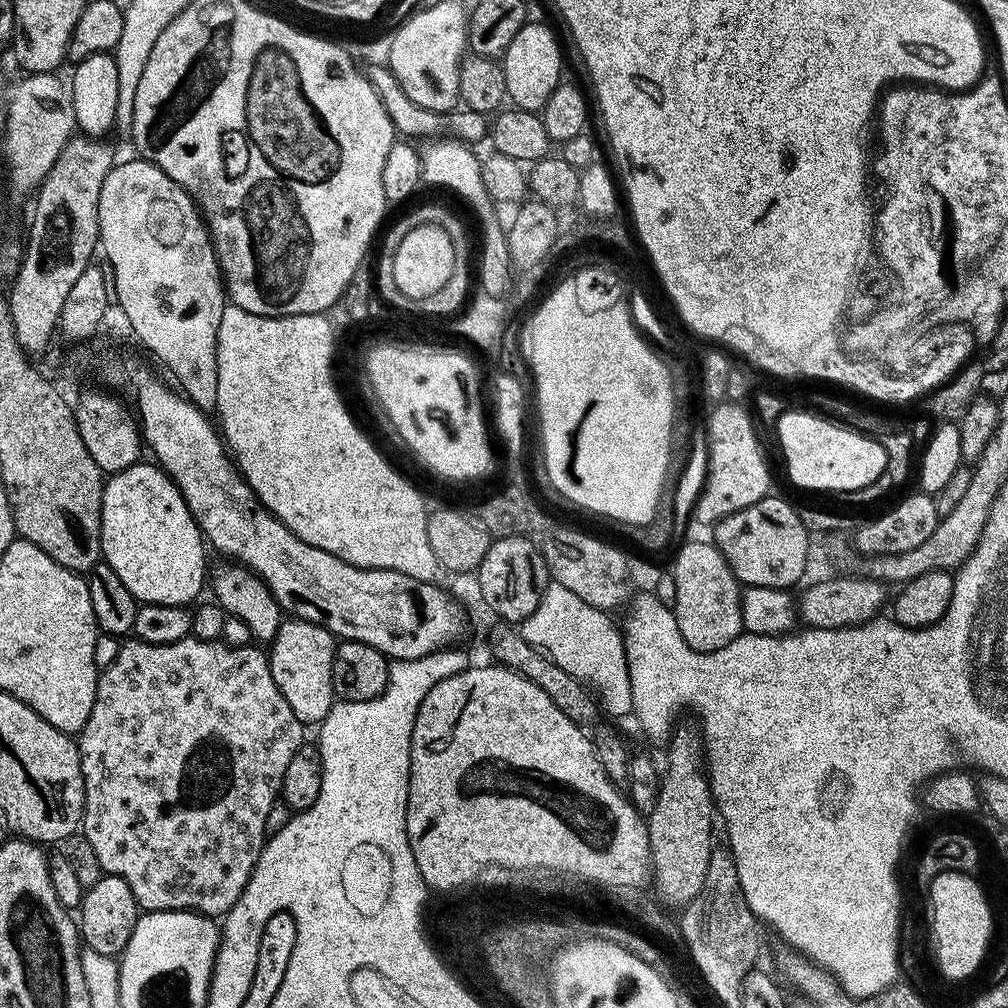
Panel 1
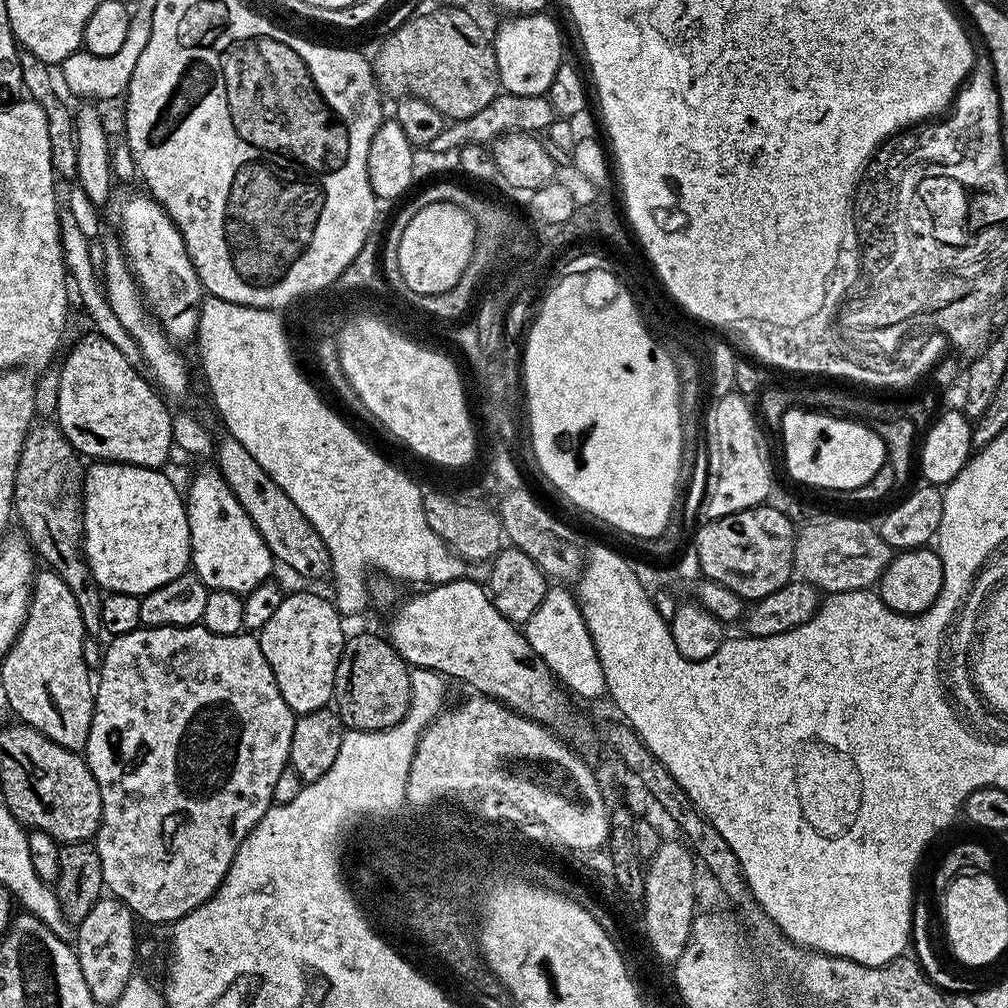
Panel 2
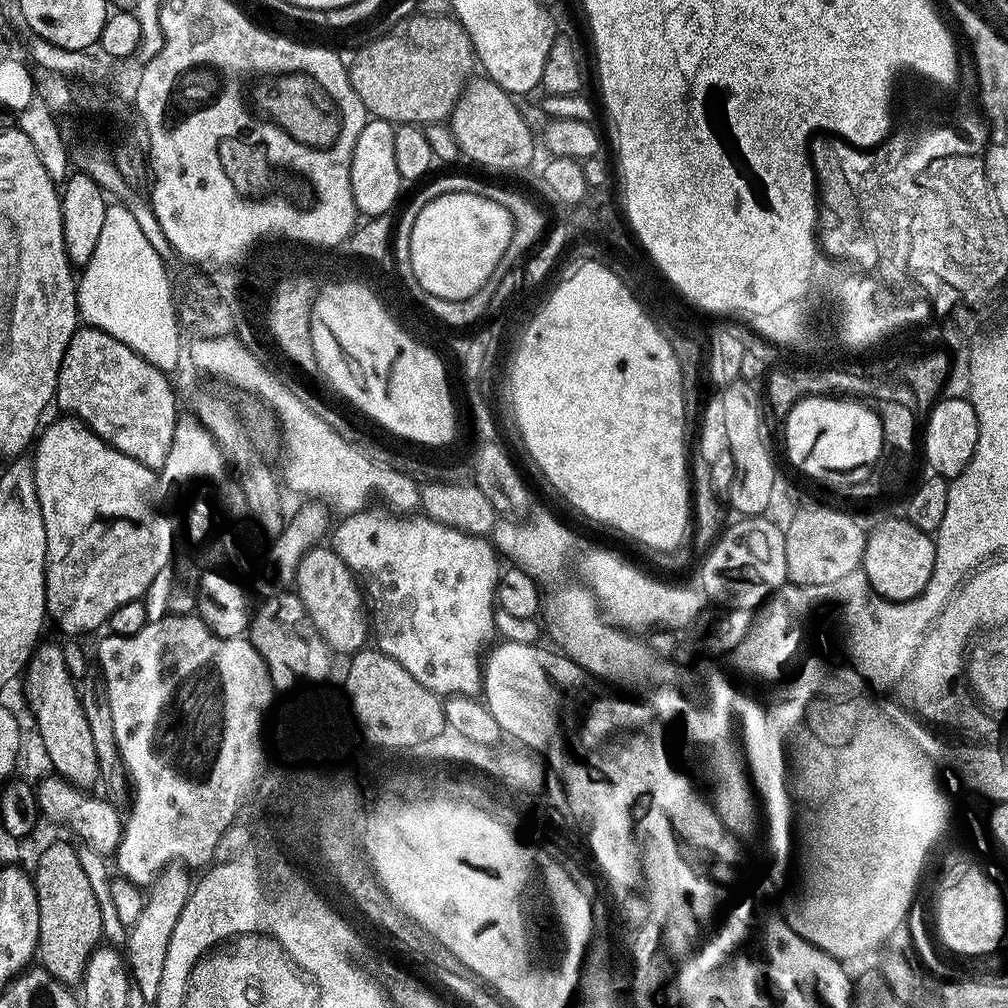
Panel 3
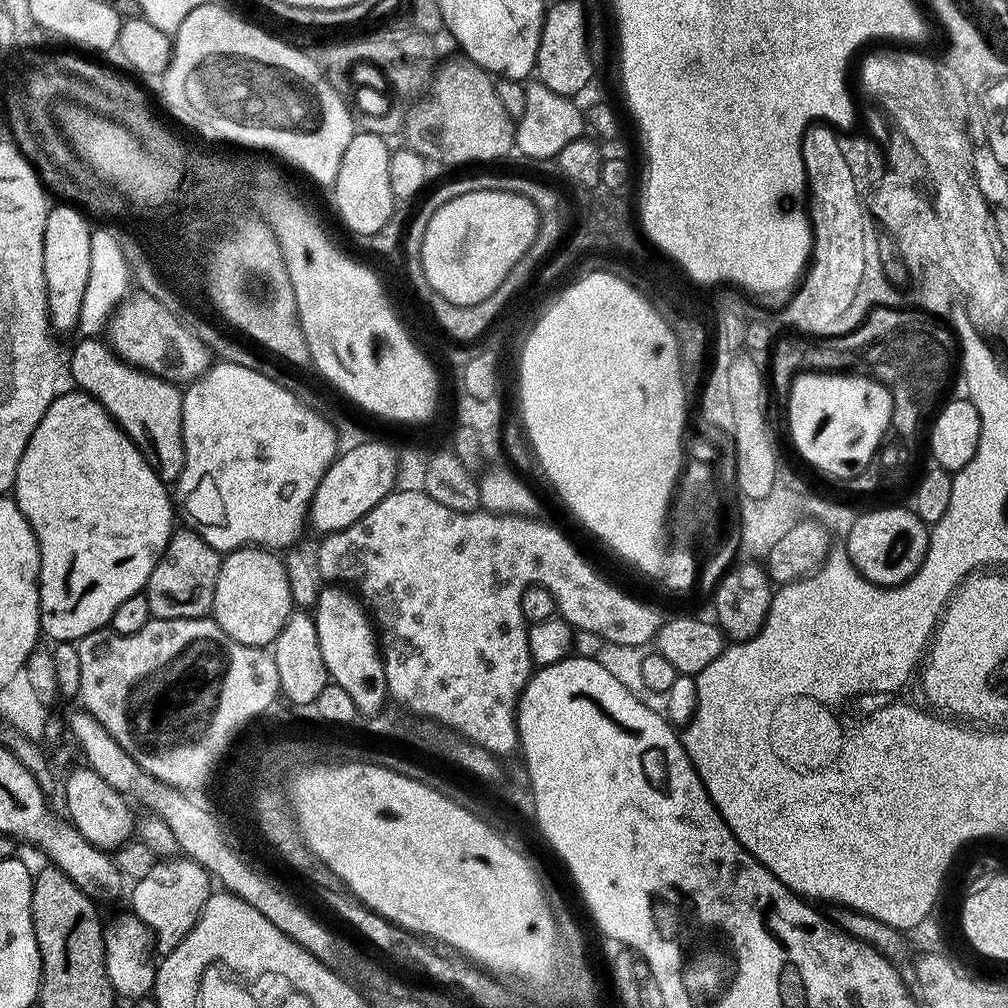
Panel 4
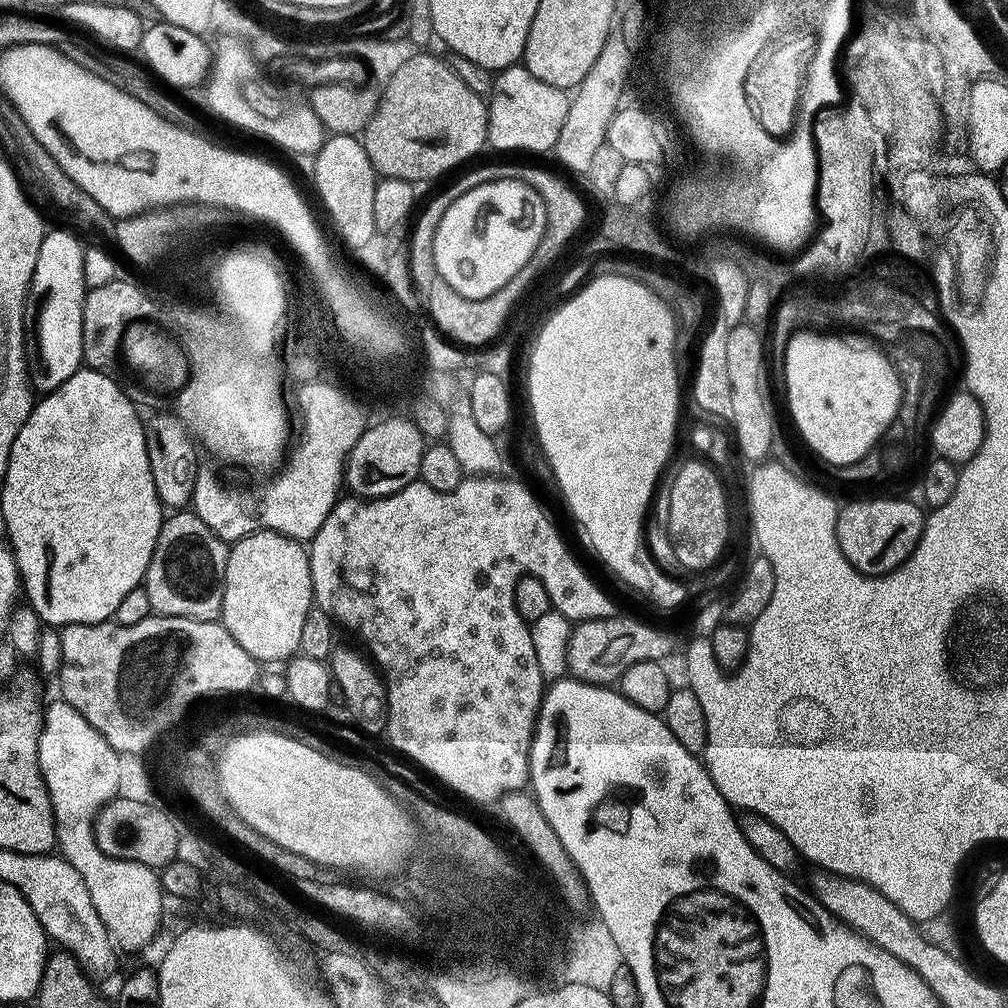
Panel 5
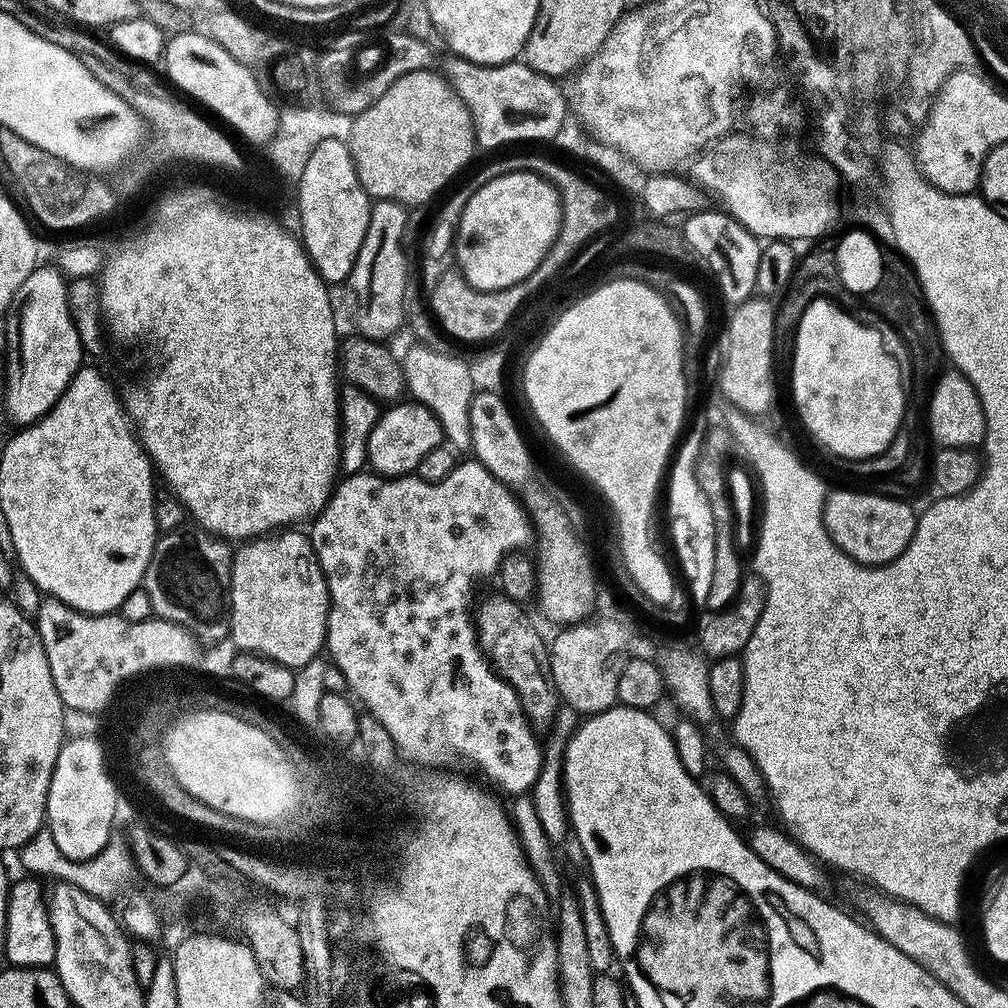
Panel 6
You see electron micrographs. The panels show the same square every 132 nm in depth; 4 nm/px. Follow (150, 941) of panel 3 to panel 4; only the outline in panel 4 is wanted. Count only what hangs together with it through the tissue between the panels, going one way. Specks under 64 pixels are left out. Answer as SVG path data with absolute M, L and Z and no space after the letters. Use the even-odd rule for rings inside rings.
M184 856L155 861L142 879L135 881L131 911L152 931L159 955L168 955L178 942L196 925L201 910L212 894L211 877L207 870Z

